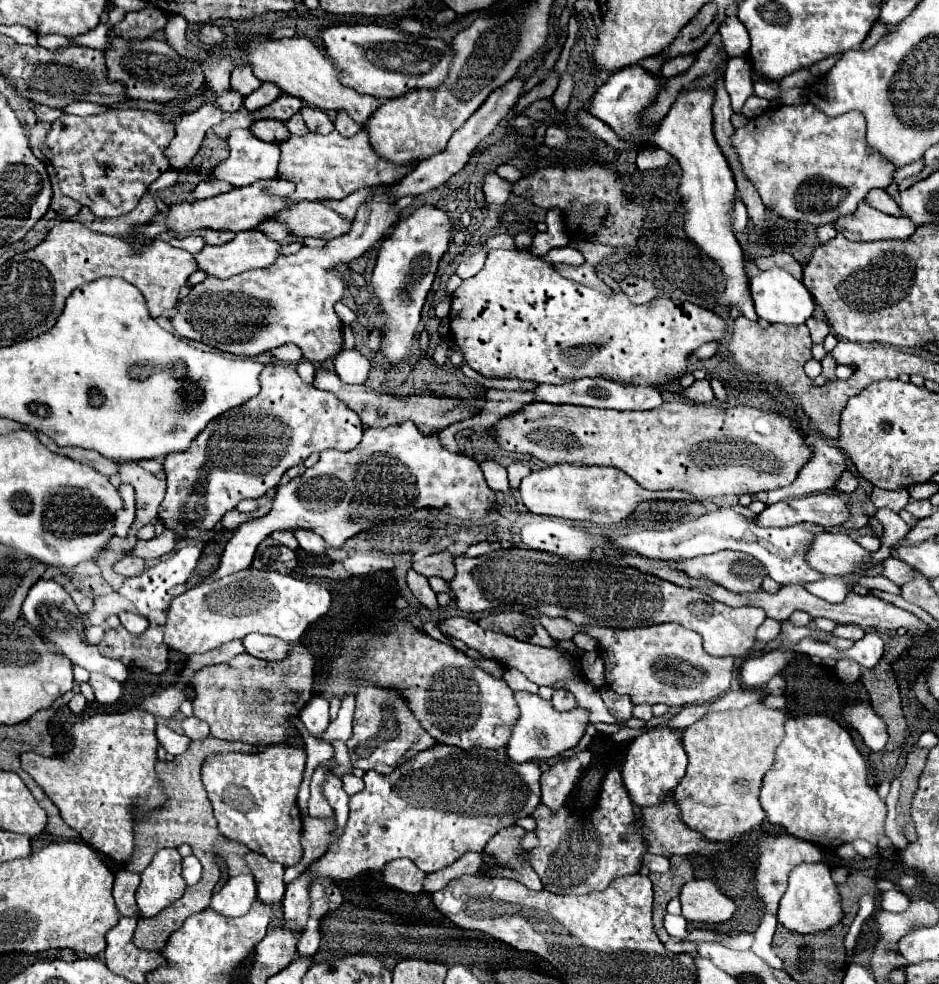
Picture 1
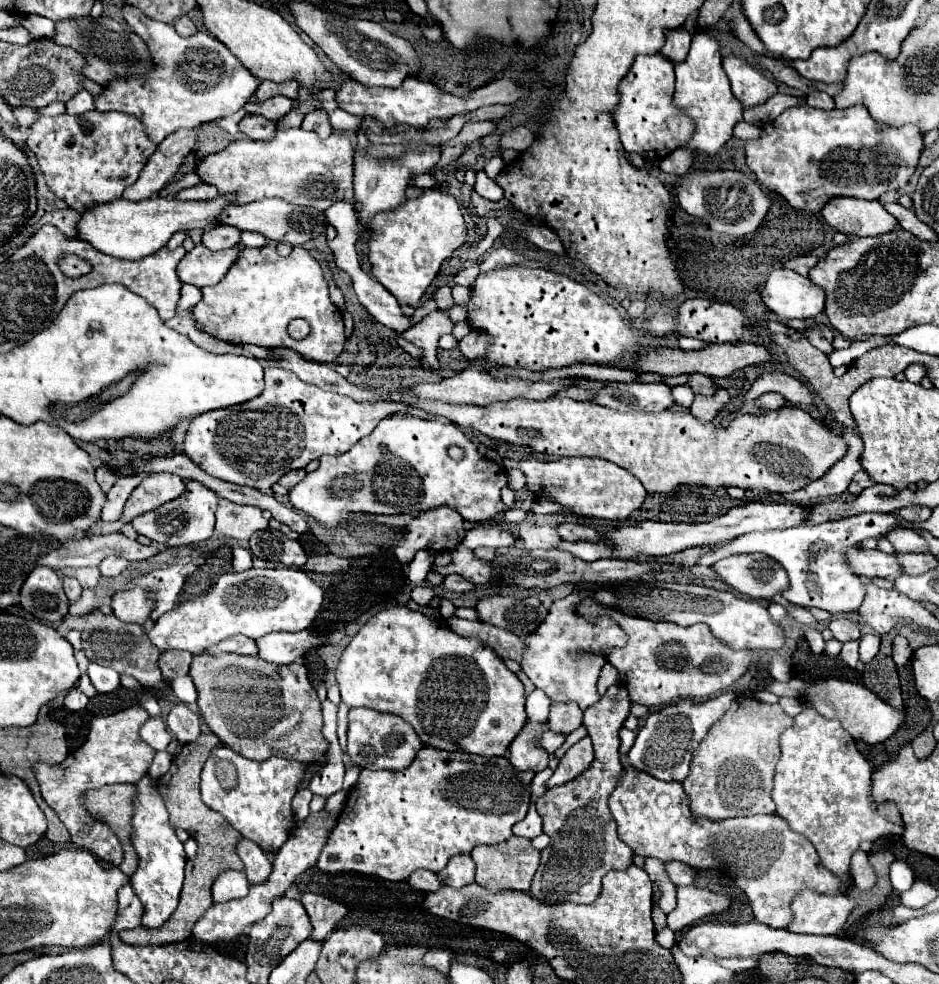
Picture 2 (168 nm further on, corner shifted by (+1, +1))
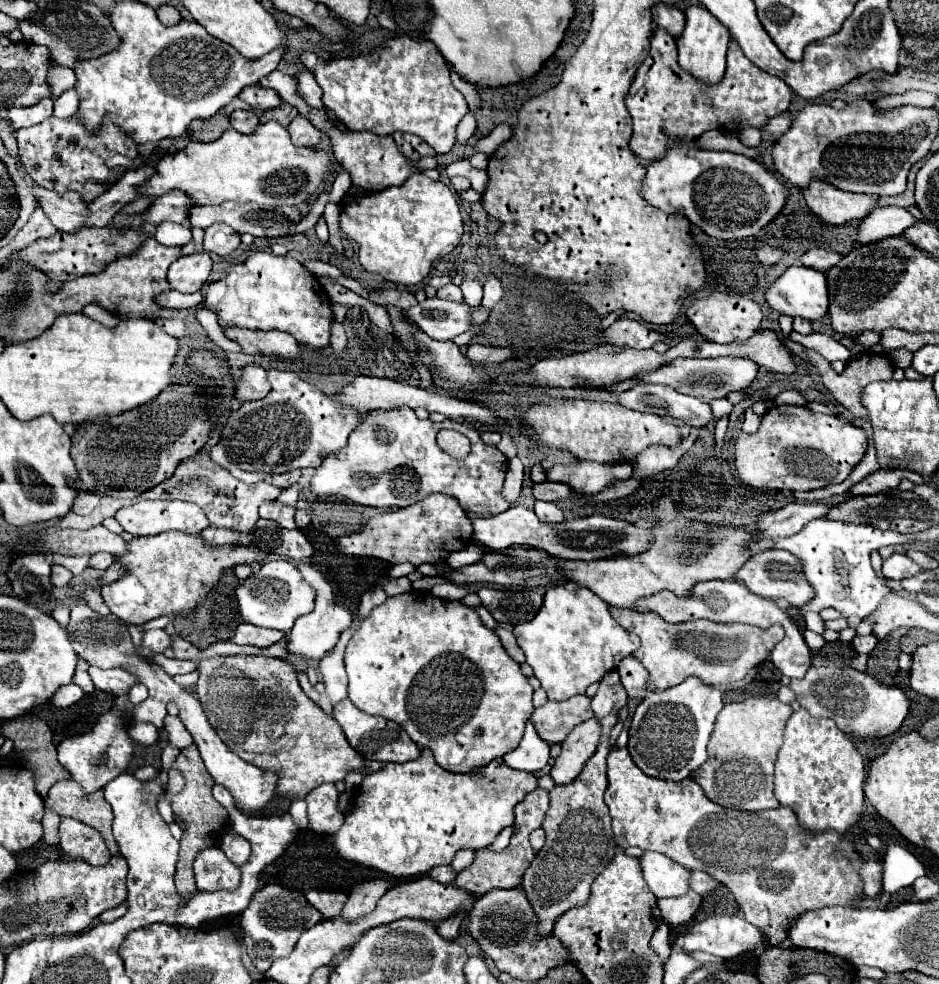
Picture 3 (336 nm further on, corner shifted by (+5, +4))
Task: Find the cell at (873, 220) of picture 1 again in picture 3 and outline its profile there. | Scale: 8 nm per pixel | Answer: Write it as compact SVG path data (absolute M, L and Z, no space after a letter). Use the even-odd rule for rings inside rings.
M811 181L809 189L803 191L803 197L809 209L829 225L845 225L855 219L865 219L877 209L877 197L847 193L825 181Z

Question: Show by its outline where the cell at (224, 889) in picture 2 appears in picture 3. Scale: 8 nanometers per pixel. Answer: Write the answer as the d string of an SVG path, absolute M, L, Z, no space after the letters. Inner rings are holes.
M209 847L195 859L195 879L199 891L235 891L241 883L241 871L219 847Z

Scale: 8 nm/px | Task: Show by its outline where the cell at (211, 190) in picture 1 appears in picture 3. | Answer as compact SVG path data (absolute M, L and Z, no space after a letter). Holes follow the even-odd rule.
M173 189L153 201L153 205L147 209L147 223L153 223L153 225L159 225L163 221L185 223L189 217L189 209L193 205L195 203L187 193Z

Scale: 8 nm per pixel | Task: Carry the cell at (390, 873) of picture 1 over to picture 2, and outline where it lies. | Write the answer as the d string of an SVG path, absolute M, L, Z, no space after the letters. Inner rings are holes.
M417 870L417 872L411 874L411 878L409 878L407 882L409 882L413 888L423 890L423 892L435 892L435 890L439 890L439 888L443 886L441 880L437 878L437 874L431 872L431 870Z

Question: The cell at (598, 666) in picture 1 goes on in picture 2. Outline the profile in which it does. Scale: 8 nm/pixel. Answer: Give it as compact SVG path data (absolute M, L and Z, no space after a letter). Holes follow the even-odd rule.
M607 662L603 666L603 670L601 670L601 676L599 676L599 694L607 692L607 688L609 686L615 686L615 684L619 684L619 674L617 674L615 666Z

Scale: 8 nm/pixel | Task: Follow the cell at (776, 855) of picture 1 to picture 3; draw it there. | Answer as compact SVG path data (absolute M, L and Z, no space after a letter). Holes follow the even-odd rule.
M613 749L607 757L607 777L609 777L609 785L607 785L607 791L605 791L605 803L609 807L609 813L611 813L611 819L613 819L613 833L615 833L615 841L619 847L627 849L629 845L637 845L645 851L657 851L657 853L663 853L667 855L669 859L677 861L679 865L687 867L687 869L699 869L699 871L705 871L709 873L711 877L715 877L717 881L721 881L723 885L729 887L729 891L735 895L741 911L745 913L745 919L751 921L753 925L757 925L759 929L763 929L769 937L769 945L779 945L787 939L789 935L789 929L793 925L793 921L807 913L807 911L813 911L813 909L821 909L821 907L827 907L827 905L845 905L849 903L851 899L855 897L861 897L863 895L863 881L859 877L859 867L863 863L863 859L857 855L857 851L853 849L853 845L845 839L845 837L839 837L835 833L823 833L823 835L817 835L817 833L809 833L805 831L795 813L787 807L777 807L777 809L771 809L771 811L755 811L755 813L749 813L749 811L739 811L739 809L727 809L727 807L721 807L721 805L715 805L713 801L709 801L703 793L703 789L691 781L691 779L683 779L683 781L665 781L665 779L651 779L649 775L645 775L635 763L633 759L629 757L627 749Z

